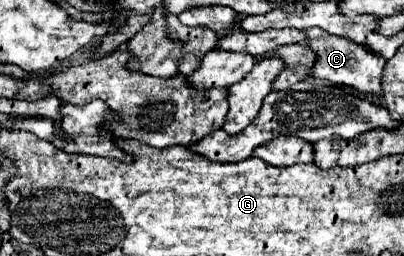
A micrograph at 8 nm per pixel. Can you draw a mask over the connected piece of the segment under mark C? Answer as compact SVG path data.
M308 29L304 31L306 35L306 45L308 49L312 49L316 53L316 63L310 71L310 77L316 79L324 79L330 85L336 87L354 87L360 93L372 93L382 97L382 67L386 63L386 59L378 53L374 53L370 47L362 47L358 43L350 43L348 39L338 39L336 35L330 35L326 31L318 31L318 29Z

